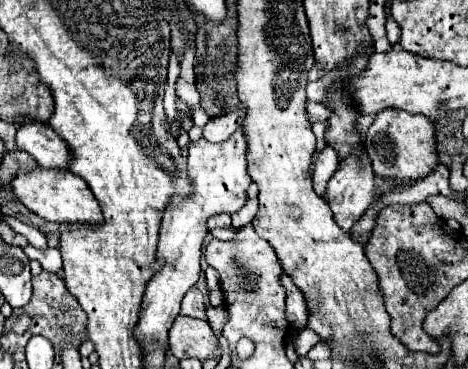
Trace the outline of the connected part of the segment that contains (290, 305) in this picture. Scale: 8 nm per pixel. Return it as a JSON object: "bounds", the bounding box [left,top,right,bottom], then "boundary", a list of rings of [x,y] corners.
{"bounds":[279,274,307,330],"boundary":[[[283,274],[279,280],[281,280],[281,284],[287,292],[287,320],[293,328],[301,330],[307,322],[307,308],[305,308],[305,302],[303,302],[303,294],[287,274]]]}

